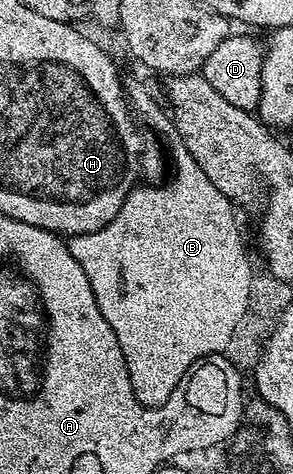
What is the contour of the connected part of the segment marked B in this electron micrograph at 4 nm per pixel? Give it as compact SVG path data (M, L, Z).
M177 140L171 142L170 150L168 146L168 154L172 159L174 175L170 178L170 186L162 186L163 184L135 186L120 208L120 212L104 228L87 234L75 234L68 242L72 256L76 256L80 268L84 268L84 272L92 284L96 304L100 304L100 312L104 312L104 320L108 320L108 324L112 324L112 332L116 332L122 355L128 364L128 376L132 376L132 388L136 392L140 404L145 406L165 404L172 396L172 392L178 389L180 380L188 372L188 368L192 368L192 364L196 364L209 354L222 354L227 349L233 333L236 332L237 325L240 324L249 308L251 290L256 277L256 271L250 267L250 258L246 255L246 246L242 243L242 234L238 231L238 222L234 219L235 203L227 198L224 192L220 192L220 188L216 188L216 184L212 184L212 180L208 180L208 176L204 176L200 164L196 164L196 160L192 160L192 152L188 152L188 148L184 148L182 142Z

